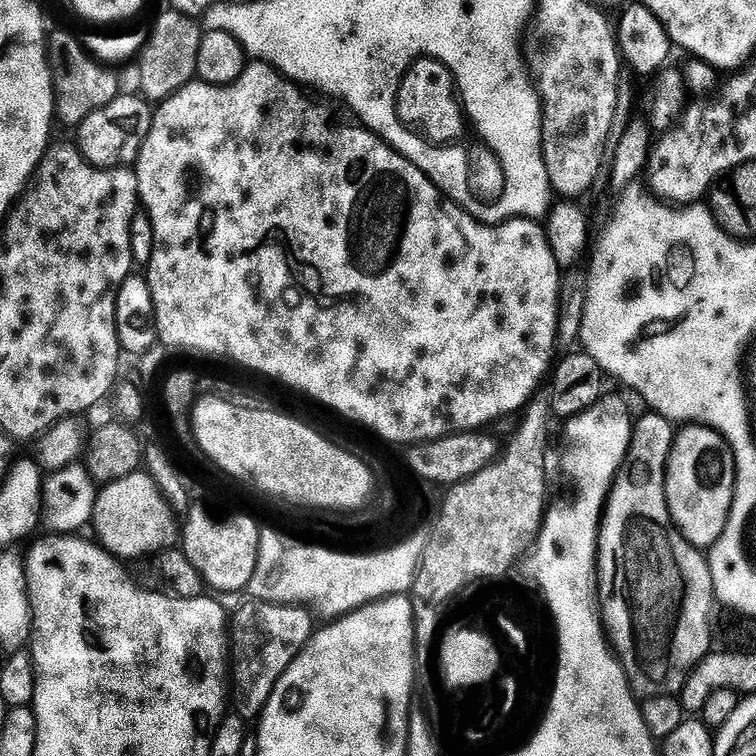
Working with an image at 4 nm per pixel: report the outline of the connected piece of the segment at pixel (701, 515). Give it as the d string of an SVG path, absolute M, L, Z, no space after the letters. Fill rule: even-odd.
M684 426L675 433L665 474L669 514L679 535L699 550L711 549L724 528L736 493L736 457L720 433L703 426Z

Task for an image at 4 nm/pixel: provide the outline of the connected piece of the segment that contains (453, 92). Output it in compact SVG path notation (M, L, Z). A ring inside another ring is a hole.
M418 54L412 60L420 60L420 62L414 64L414 68L404 76L402 84L398 80L398 86L394 90L394 112L396 112L394 118L396 118L396 124L408 136L418 140L420 146L426 146L428 150L434 150L434 152L444 152L446 148L450 148L452 136L456 136L456 132L460 132L460 128L452 128L452 112L462 112L462 108L468 108L468 106L460 106L460 96L466 96L466 94L464 94L464 90L458 90L458 74L454 72L454 68L446 60L442 60L440 56Z

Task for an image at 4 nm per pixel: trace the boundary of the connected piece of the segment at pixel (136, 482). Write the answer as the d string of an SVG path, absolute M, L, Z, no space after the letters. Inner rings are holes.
M137 470L131 472L126 478L115 480L114 483L101 487L96 493L96 504L93 507L91 523L96 526L100 535L99 543L117 558L132 560L135 556L148 556L164 551L173 543L172 535L177 535L178 524L172 521L171 509L159 488L152 481L147 471Z

